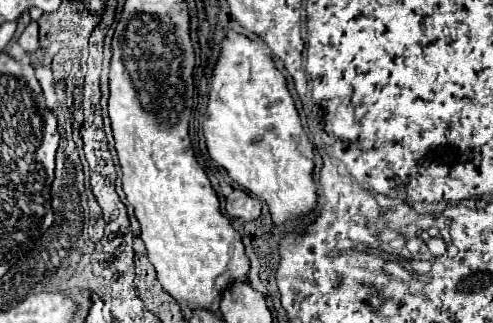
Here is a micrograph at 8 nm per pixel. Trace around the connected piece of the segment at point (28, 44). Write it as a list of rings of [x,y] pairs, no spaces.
[[[31,22],[31,24],[23,30],[23,34],[19,36],[19,46],[21,46],[25,52],[29,52],[29,54],[33,54],[33,52],[39,48],[37,22]]]

